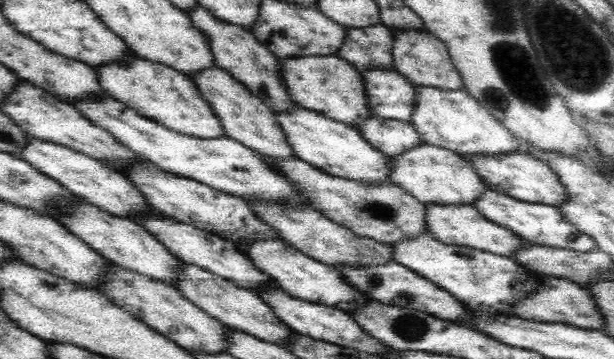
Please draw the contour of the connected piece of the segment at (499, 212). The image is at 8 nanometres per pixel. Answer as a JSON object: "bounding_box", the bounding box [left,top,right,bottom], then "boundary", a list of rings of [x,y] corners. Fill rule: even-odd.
{"bounding_box":[473,189,596,253],"boundary":[[[489,189],[475,198],[473,206],[487,220],[502,228],[509,229],[509,232],[517,234],[527,243],[544,245],[551,248],[569,249],[577,253],[589,253],[595,249],[596,241],[590,235],[582,233],[581,229],[578,229],[575,225],[570,224],[570,221],[560,212],[559,207],[517,201],[512,197],[498,194],[496,191]]]}

